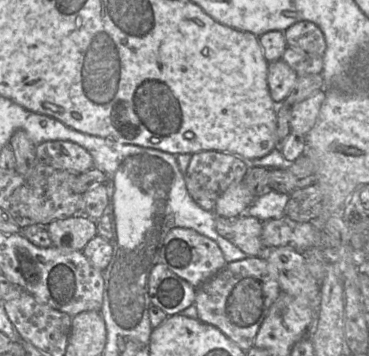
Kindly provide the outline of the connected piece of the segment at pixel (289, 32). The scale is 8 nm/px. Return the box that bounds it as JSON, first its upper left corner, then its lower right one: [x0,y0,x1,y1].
[284,21,326,56]

